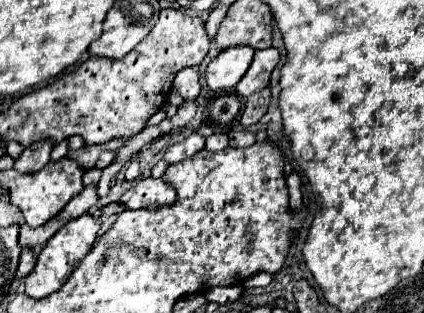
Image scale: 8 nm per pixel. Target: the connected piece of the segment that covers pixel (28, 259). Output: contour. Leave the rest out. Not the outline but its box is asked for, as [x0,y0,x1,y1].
[16,249,36,279]

